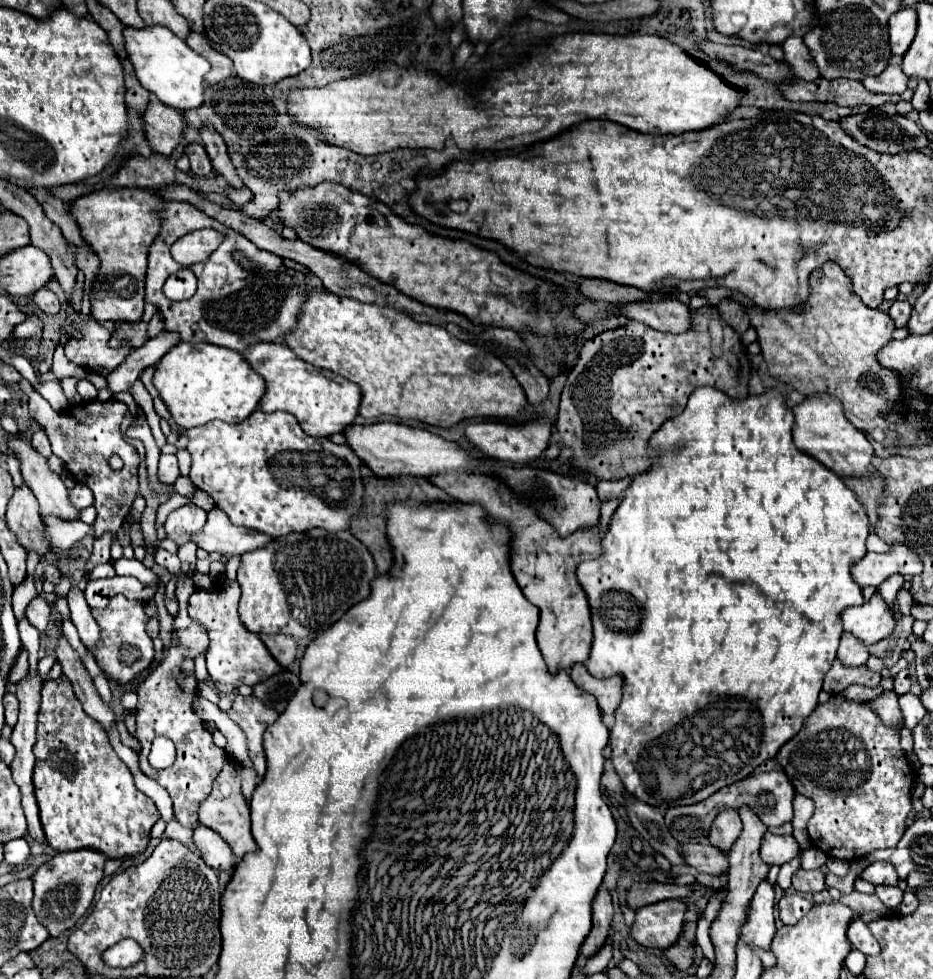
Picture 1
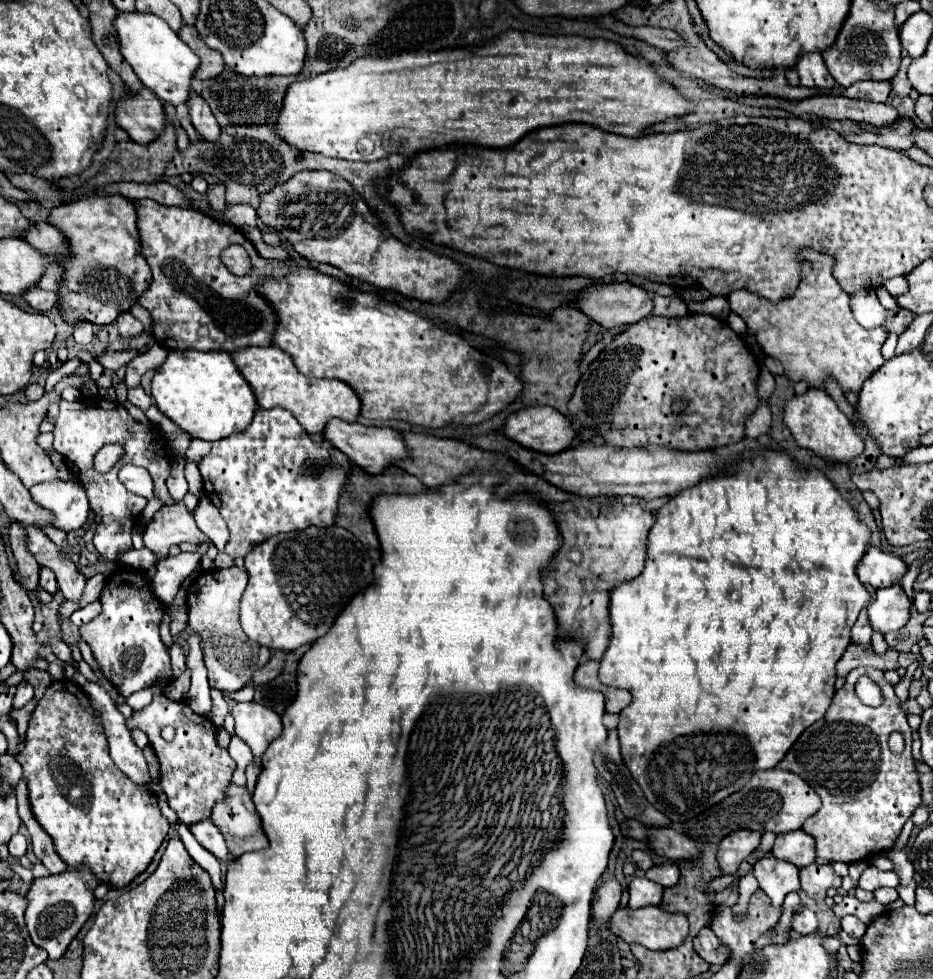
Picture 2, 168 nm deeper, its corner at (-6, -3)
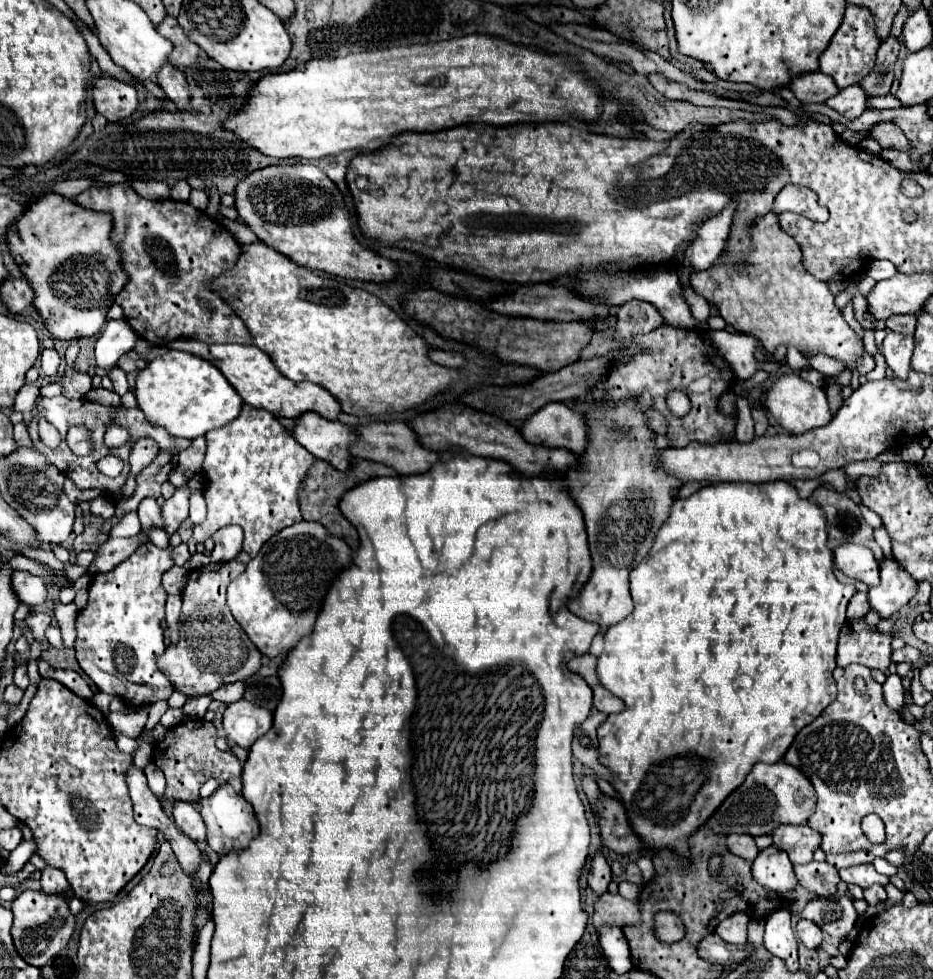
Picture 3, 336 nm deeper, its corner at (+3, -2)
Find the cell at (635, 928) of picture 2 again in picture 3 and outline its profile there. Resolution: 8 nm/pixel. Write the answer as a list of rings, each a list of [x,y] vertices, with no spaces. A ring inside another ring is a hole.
[[[605,893],[595,901],[595,913],[593,913],[593,925],[599,931],[605,925],[641,925],[641,911],[635,901],[623,899],[621,895]]]

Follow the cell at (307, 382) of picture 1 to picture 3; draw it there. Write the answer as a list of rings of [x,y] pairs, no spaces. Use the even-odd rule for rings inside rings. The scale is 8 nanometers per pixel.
[[[181,339],[181,341],[169,343],[169,347],[189,351],[193,355],[199,355],[211,361],[217,369],[223,371],[227,381],[235,387],[235,391],[241,395],[241,399],[247,405],[257,407],[257,409],[267,409],[277,417],[297,419],[297,415],[315,411],[325,419],[337,419],[337,415],[341,413],[341,403],[337,403],[337,399],[329,391],[325,391],[325,387],[319,387],[309,381],[295,383],[287,379],[283,373],[279,373],[271,357],[255,345],[205,345],[193,339]]]

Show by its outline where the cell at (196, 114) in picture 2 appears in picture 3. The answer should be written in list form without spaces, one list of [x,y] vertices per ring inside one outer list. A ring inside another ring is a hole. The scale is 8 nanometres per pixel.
[[[165,65],[161,67],[159,75],[157,75],[157,83],[163,87],[165,95],[177,105],[177,109],[187,111],[191,97],[189,97],[189,85],[185,81],[185,75],[181,69]]]

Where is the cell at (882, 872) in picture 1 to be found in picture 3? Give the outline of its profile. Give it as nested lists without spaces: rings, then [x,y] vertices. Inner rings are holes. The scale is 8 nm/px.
[[[873,865],[847,867],[847,869],[841,869],[839,875],[841,875],[841,879],[843,879],[845,883],[855,883],[855,885],[859,885],[861,889],[867,889],[869,885],[875,885],[875,883],[879,883],[879,885],[887,885],[887,883],[889,883],[889,877],[879,875]]]

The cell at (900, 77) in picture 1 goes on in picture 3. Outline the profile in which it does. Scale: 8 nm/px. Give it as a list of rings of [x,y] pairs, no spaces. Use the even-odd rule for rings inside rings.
[[[853,85],[853,87],[841,89],[837,95],[827,99],[825,103],[829,107],[833,107],[845,119],[855,119],[855,117],[859,117],[865,111],[867,95],[865,95],[865,91],[859,85]]]

